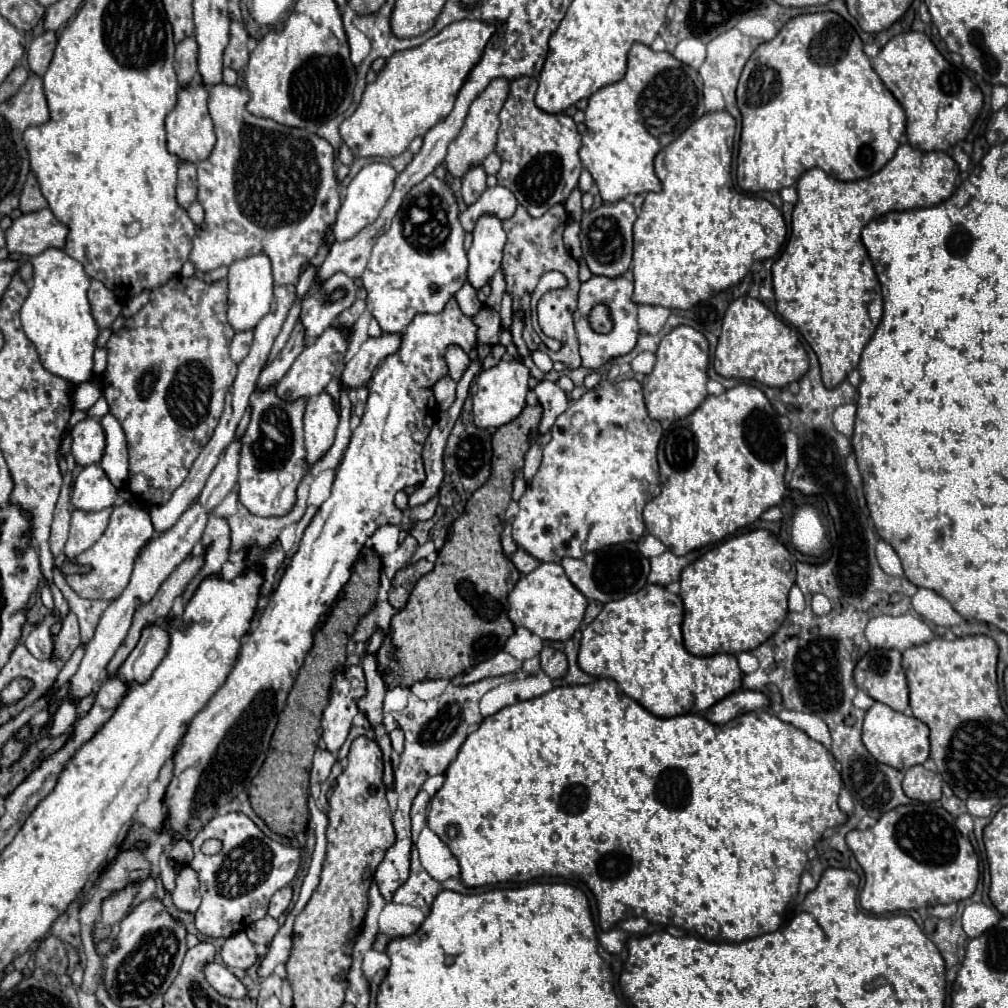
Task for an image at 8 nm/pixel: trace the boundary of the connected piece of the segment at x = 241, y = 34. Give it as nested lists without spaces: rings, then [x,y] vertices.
[[[232,21],[232,27],[230,27],[230,43],[224,51],[224,67],[230,67],[234,71],[240,71],[246,67],[248,63],[248,47],[246,47],[246,41],[248,41],[248,33],[246,33],[246,27],[238,21]]]

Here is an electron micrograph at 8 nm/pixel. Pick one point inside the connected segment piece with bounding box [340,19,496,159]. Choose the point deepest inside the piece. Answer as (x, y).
(416, 88)

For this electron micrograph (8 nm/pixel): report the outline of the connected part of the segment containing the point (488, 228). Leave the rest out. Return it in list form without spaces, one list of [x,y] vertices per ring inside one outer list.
[[[482,215],[472,235],[474,235],[474,241],[472,241],[472,247],[468,249],[468,261],[470,261],[468,281],[476,289],[480,289],[500,269],[506,233],[502,229],[502,221],[496,215]]]

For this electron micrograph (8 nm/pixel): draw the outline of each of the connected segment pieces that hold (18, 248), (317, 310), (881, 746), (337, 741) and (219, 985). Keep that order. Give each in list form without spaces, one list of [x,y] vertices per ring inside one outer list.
[[[40,209],[12,221],[12,227],[6,231],[6,247],[10,253],[34,257],[50,247],[62,249],[66,235],[68,227],[56,215],[50,209]]]
[[[344,273],[332,275],[328,281],[324,281],[320,293],[314,291],[302,301],[300,323],[304,325],[304,335],[308,339],[316,339],[318,335],[322,335],[322,331],[328,329],[334,323],[334,319],[354,301],[356,301],[354,279],[350,279]]]
[[[874,703],[866,711],[864,727],[862,727],[862,741],[864,741],[866,749],[870,751],[870,755],[876,761],[890,765],[898,771],[906,771],[912,765],[920,765],[928,759],[928,751],[930,751],[928,735],[930,735],[930,729],[922,721],[918,721],[912,715],[898,713],[884,703]]]
[[[352,665],[338,673],[332,683],[330,703],[322,715],[322,739],[330,753],[338,753],[348,737],[352,719],[358,713],[360,697],[366,695],[364,671],[360,665]]]
[[[208,963],[206,965],[206,979],[208,983],[224,997],[242,999],[246,997],[246,987],[238,981],[238,977],[222,963]]]

